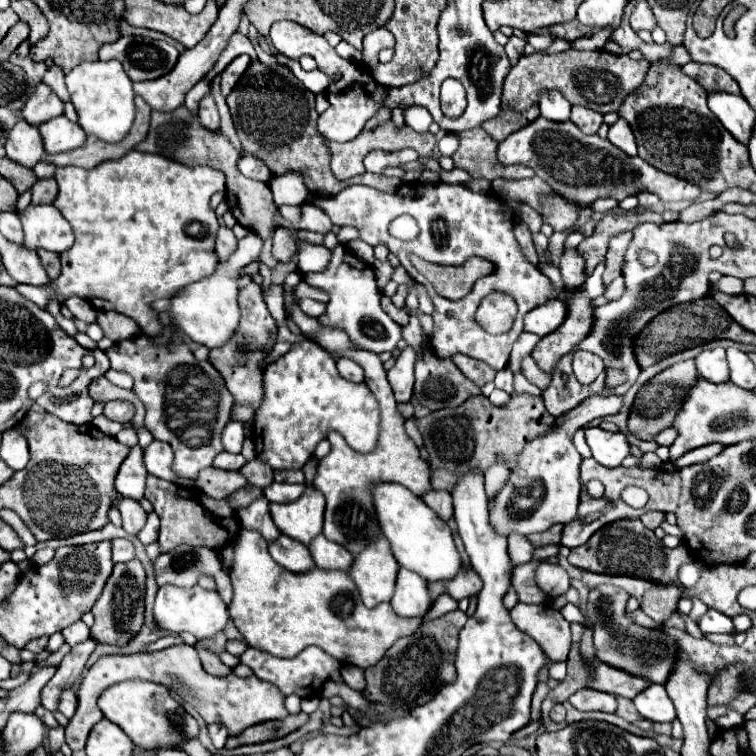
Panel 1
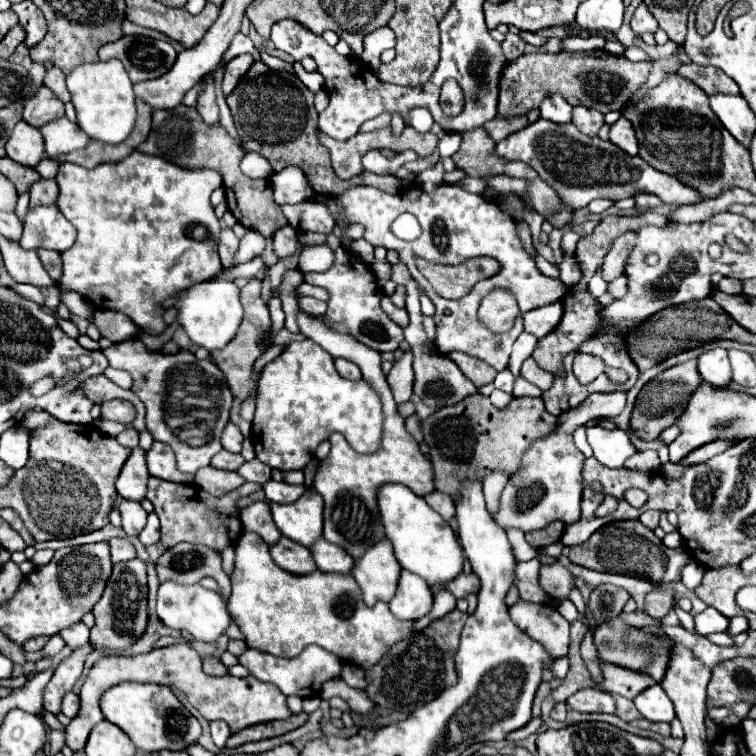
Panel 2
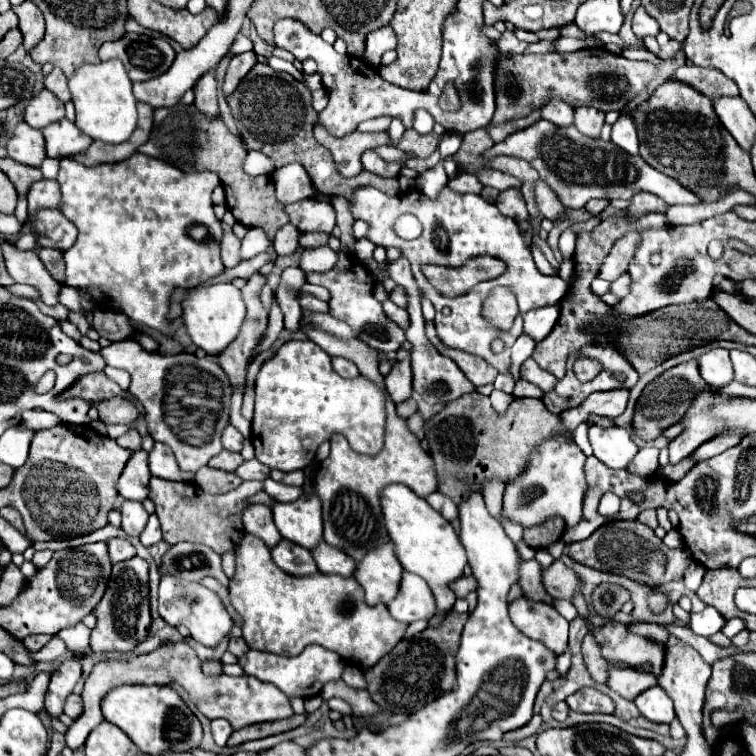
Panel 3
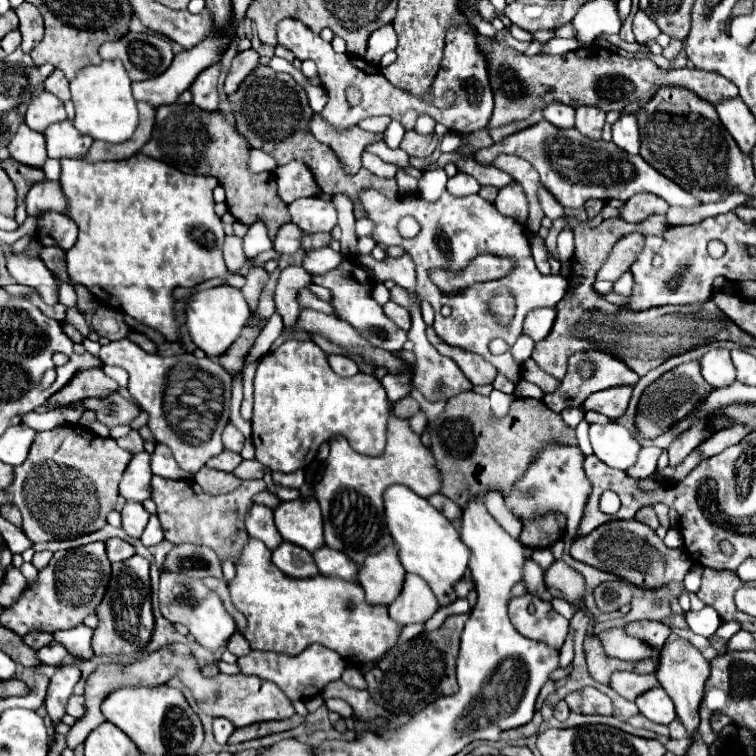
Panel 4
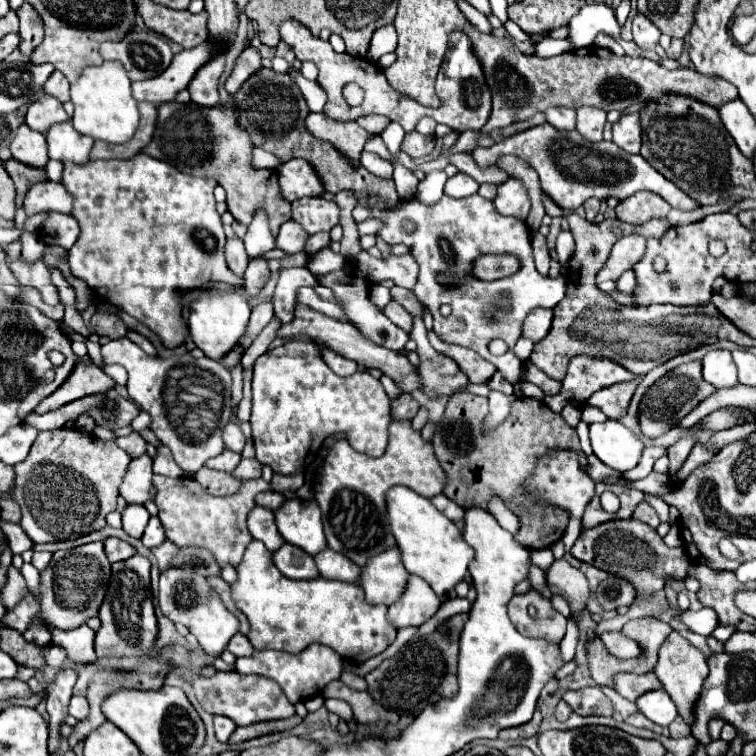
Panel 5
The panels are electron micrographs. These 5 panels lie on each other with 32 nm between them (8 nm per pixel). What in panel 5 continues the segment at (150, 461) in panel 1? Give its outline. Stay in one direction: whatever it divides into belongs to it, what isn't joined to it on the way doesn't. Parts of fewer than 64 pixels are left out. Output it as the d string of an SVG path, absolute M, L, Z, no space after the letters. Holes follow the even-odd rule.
M162 446L154 458L154 474L162 474L162 476L172 476L172 478L180 478L184 476L182 468L172 460L172 454L168 452L166 446Z

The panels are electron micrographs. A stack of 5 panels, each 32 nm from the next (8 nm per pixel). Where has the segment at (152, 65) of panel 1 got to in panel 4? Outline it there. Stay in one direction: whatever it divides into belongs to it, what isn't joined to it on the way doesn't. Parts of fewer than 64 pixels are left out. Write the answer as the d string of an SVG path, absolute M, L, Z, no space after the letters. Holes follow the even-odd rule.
M128 32L118 42L100 46L102 60L122 60L130 80L148 80L160 76L174 58L170 42L156 34Z

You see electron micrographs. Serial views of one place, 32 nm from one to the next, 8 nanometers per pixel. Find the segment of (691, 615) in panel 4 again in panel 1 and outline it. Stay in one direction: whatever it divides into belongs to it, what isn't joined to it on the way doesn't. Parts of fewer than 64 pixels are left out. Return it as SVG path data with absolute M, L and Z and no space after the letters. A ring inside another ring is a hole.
M708 610L700 620L698 620L698 628L702 634L710 634L710 632L722 632L722 634L732 634L734 626L732 620L724 614L720 614L718 610Z

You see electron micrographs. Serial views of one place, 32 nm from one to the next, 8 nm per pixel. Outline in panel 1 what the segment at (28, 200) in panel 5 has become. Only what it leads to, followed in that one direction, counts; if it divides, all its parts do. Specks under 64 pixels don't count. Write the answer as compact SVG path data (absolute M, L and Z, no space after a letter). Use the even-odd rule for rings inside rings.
M44 178L44 180L38 180L34 186L32 186L32 204L54 204L58 196L58 184L54 178Z

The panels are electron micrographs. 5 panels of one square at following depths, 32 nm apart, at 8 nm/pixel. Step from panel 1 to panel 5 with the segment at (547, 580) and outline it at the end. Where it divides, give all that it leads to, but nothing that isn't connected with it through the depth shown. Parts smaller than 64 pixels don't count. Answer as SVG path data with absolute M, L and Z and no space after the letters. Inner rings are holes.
M556 560L546 570L546 580L550 592L564 596L564 600L570 604L572 616L578 616L580 612L586 610L590 598L590 586L586 576L578 568L570 566L566 560Z

